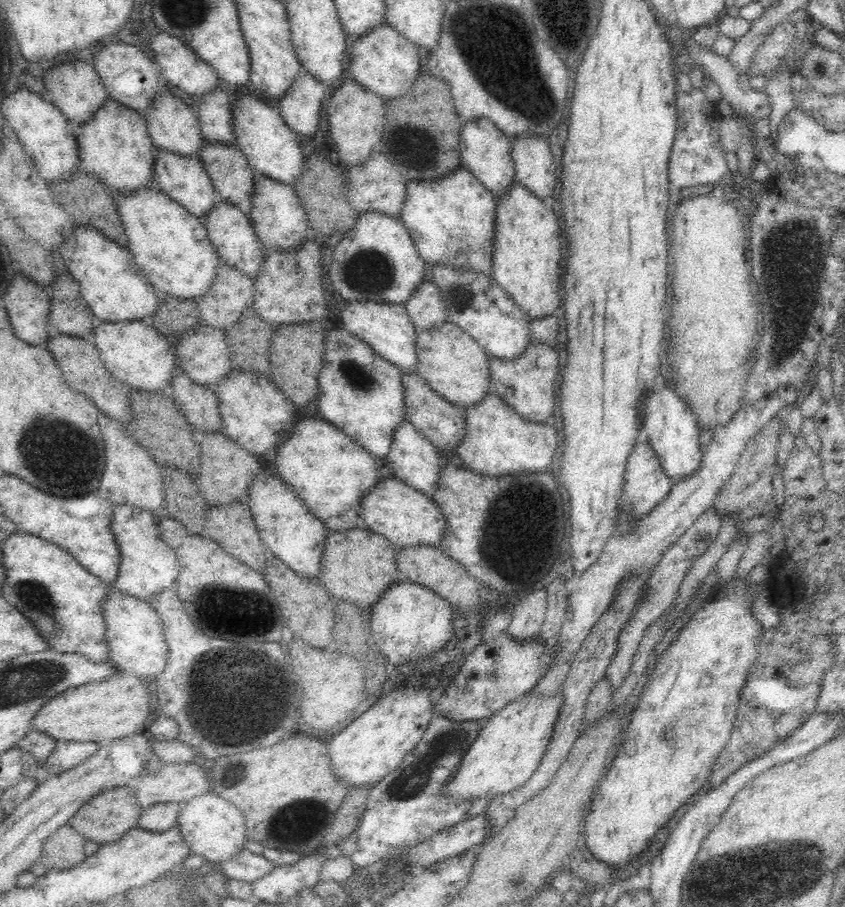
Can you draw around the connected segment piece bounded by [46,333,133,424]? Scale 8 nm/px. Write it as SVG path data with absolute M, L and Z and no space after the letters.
M59 333L50 337L46 348L55 358L61 377L66 385L73 391L78 391L89 398L90 402L96 402L96 408L106 416L118 416L114 418L122 424L130 422L133 418L129 390L120 381L111 376L111 372L105 367L103 360L99 357L99 350L95 347L92 339L83 339Z

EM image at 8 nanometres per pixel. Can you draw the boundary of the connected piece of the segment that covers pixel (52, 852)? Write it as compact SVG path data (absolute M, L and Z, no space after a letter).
M70 825L60 826L44 842L38 861L49 870L68 870L80 860L84 860L86 841L87 839Z

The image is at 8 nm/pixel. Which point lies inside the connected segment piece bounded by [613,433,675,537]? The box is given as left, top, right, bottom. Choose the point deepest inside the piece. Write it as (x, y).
(646, 484)

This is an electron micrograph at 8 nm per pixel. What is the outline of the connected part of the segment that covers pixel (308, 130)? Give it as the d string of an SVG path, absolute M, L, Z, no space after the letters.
M302 71L294 86L275 103L280 116L295 134L312 136L318 132L324 90L324 84Z

